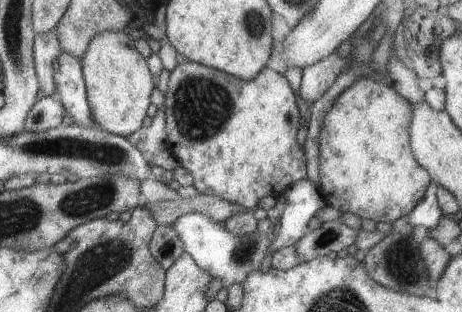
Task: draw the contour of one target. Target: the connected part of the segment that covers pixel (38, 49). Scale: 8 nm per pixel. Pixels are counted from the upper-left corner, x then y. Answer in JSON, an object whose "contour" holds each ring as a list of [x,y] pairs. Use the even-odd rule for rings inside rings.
{"contour":[[[55,28],[46,33],[34,35],[32,55],[34,71],[39,83],[39,96],[55,95],[54,82],[52,79],[54,70],[51,64],[53,64],[53,59],[57,57],[60,51]]]}

